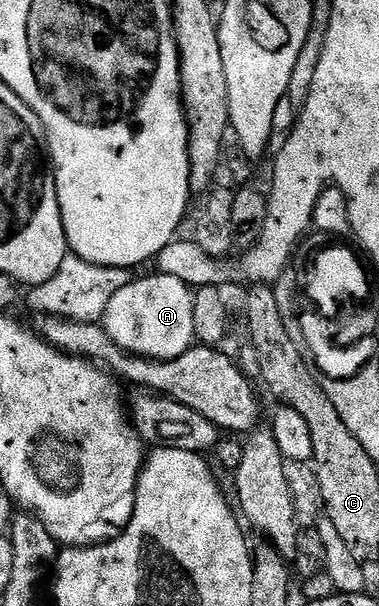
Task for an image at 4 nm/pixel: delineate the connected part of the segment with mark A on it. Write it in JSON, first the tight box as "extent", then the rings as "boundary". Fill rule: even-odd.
{"extent":[103,272,196,361],"boundary":[[[157,272],[156,277],[140,277],[129,280],[122,291],[114,291],[110,303],[106,303],[103,327],[114,339],[120,349],[133,353],[139,357],[146,357],[149,361],[172,361],[182,355],[187,349],[193,348],[196,336],[194,335],[194,303],[193,290],[182,279],[174,279],[170,275]]]}

